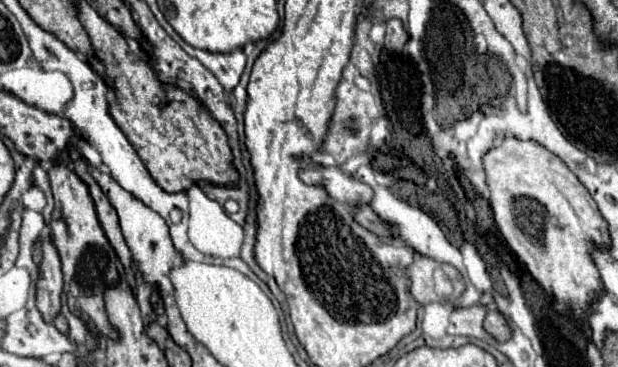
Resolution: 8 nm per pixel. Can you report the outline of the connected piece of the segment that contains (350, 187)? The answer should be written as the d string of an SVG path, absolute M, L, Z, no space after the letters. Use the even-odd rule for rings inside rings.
M317 163L299 169L299 179L307 185L323 187L333 199L347 203L351 207L369 203L373 197L373 189L359 179L345 175L337 165L335 167L321 167Z

